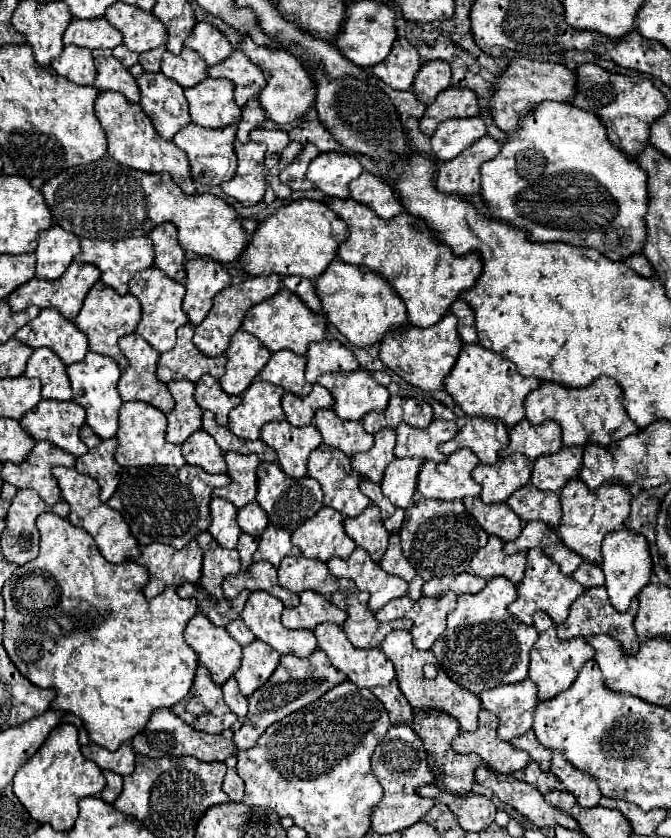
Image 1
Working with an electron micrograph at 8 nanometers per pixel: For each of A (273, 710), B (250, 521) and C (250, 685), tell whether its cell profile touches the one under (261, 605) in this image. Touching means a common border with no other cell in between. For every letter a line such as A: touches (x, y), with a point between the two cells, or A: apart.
A: touches (298, 656)
B: apart
C: touches (269, 645)

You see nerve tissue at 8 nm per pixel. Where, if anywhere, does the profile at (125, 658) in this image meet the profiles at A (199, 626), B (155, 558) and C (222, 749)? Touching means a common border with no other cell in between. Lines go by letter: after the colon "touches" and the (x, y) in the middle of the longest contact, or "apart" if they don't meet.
A: touches (185, 639)
B: touches (147, 583)
C: touches (148, 720)

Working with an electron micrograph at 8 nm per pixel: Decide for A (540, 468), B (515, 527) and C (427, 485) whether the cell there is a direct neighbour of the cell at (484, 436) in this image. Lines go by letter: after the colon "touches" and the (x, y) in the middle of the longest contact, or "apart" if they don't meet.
A: apart
B: apart
C: touches (470, 451)

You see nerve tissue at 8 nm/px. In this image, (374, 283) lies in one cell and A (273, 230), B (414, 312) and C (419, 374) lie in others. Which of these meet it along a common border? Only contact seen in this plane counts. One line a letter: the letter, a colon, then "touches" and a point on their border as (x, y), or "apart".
A: touches (326, 269)
B: touches (384, 279)
C: touches (393, 331)

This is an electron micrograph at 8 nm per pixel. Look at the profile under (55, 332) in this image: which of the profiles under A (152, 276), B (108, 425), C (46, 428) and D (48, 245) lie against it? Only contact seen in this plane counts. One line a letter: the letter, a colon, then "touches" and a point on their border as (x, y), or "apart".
A: apart
B: touches (78, 361)
C: apart
D: apart

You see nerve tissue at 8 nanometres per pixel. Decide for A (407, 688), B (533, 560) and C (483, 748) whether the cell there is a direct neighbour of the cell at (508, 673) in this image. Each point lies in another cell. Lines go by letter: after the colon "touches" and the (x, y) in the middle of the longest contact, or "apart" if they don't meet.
A: touches (456, 682)
B: touches (512, 615)
C: apart

